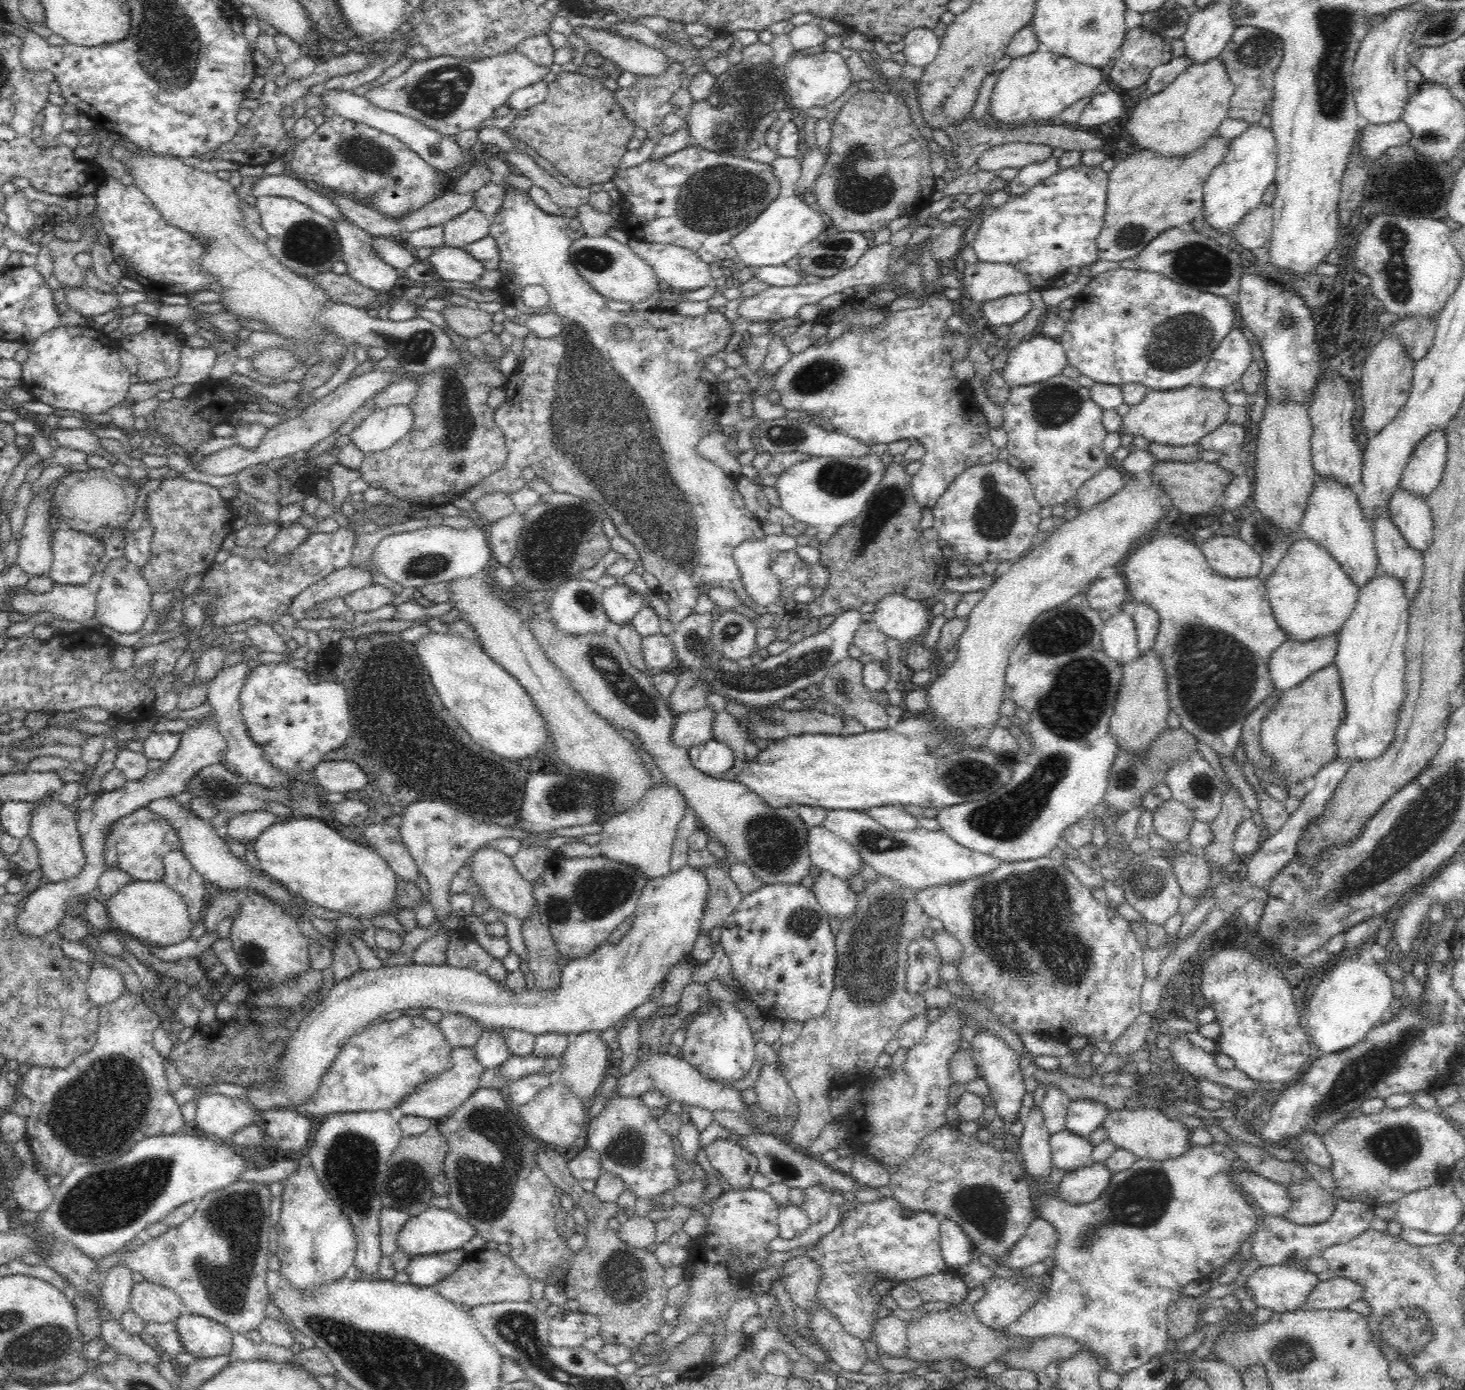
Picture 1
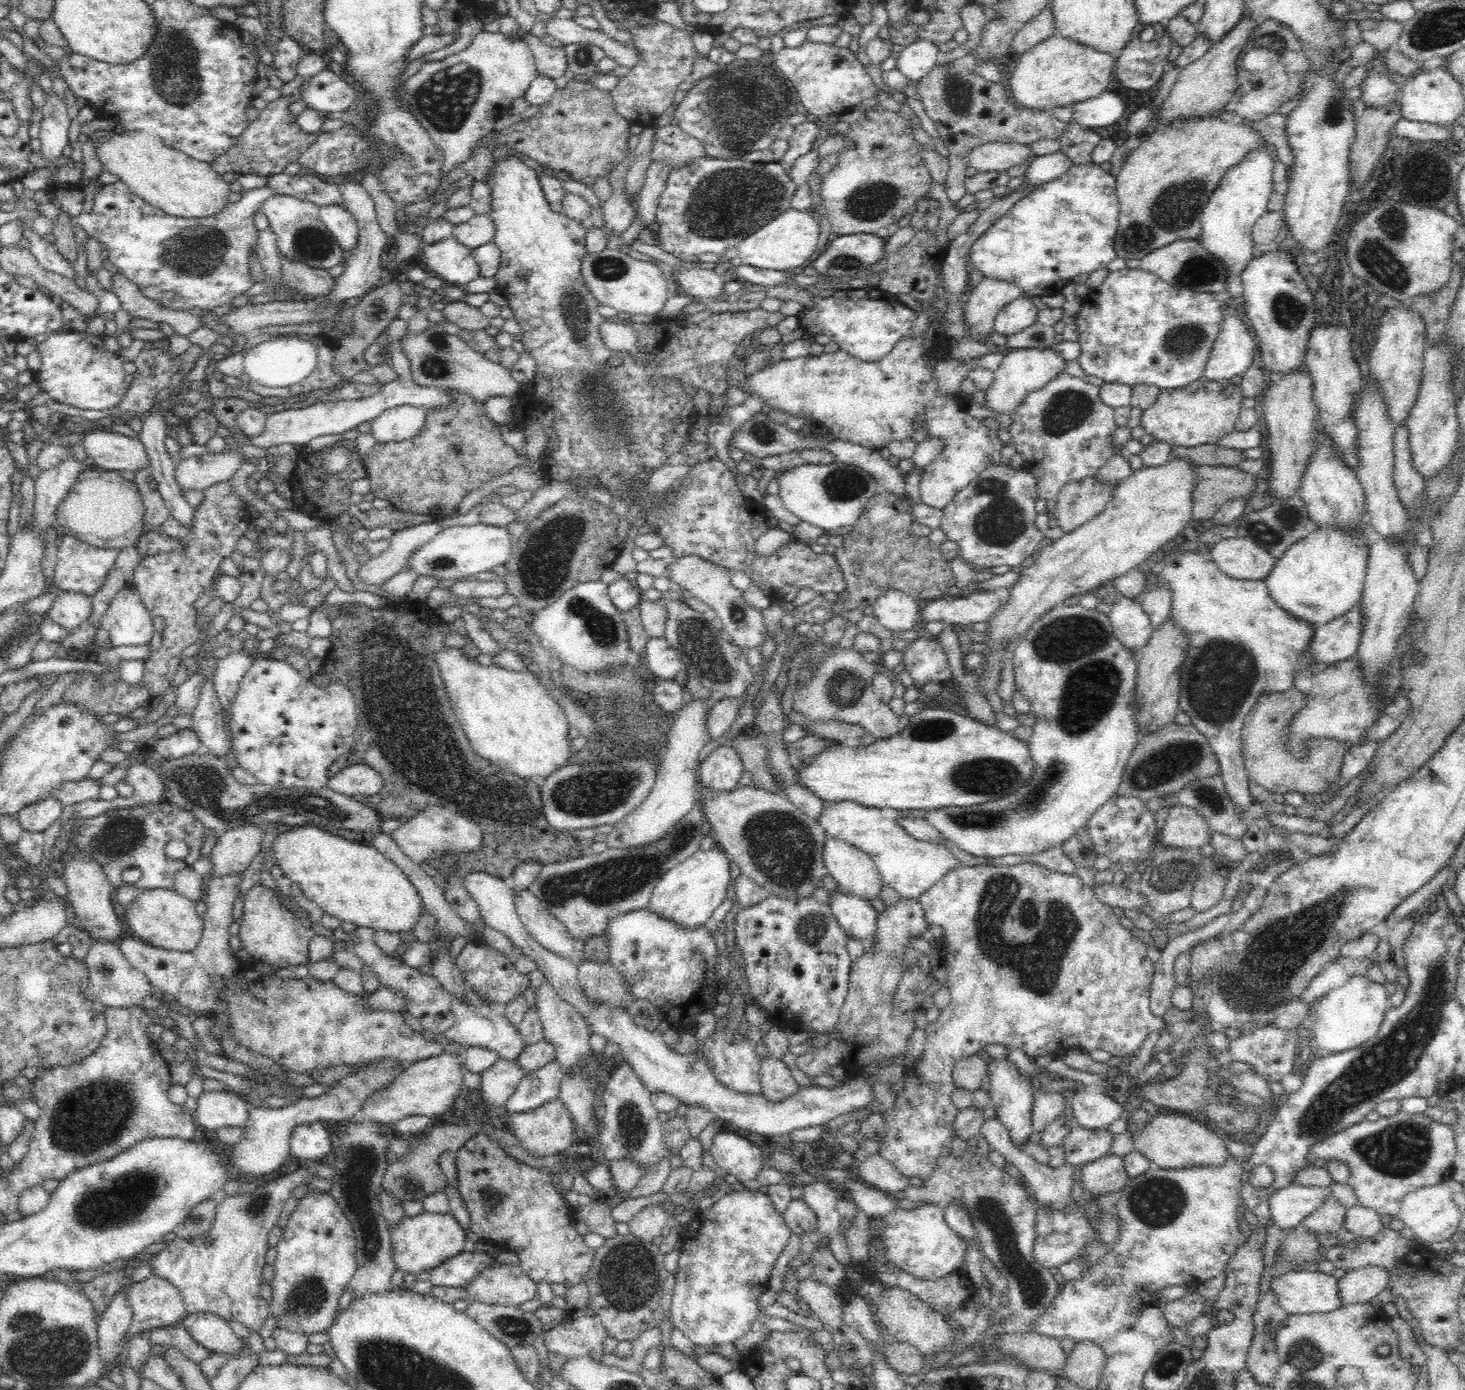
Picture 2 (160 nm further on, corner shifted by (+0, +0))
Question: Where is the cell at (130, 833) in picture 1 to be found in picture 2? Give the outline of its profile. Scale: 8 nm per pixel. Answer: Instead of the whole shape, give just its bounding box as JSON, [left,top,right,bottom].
[66,802,205,891]

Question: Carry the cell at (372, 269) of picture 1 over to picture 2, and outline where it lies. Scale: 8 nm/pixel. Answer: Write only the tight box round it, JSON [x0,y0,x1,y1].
[319,204,359,251]

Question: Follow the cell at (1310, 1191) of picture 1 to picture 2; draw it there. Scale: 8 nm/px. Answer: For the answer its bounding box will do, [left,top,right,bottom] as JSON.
[1301,1198,1359,1247]

